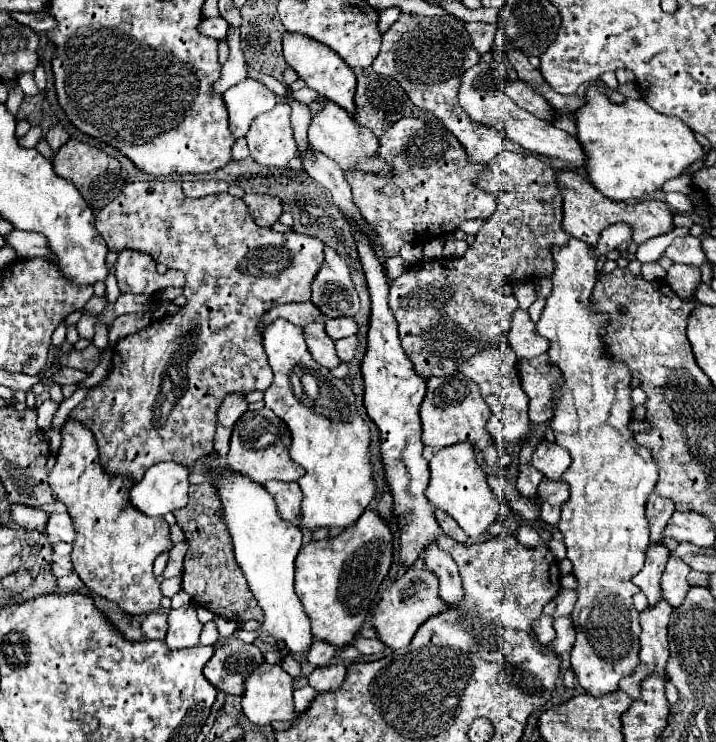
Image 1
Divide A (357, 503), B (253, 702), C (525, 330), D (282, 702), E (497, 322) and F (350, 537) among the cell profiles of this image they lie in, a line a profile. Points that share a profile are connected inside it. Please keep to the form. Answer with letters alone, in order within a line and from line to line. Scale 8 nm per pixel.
A
B D
C
E
F

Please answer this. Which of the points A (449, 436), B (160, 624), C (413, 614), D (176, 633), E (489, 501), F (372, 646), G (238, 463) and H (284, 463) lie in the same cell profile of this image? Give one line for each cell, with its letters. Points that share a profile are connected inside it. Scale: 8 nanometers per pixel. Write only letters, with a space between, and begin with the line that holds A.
A
B
C
D
E
F
G H

